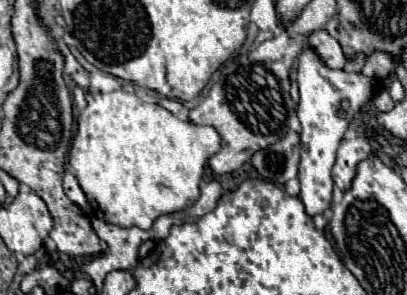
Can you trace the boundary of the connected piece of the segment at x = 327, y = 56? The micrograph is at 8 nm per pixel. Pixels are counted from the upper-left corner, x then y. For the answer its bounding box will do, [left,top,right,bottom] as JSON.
[306,29,346,69]

